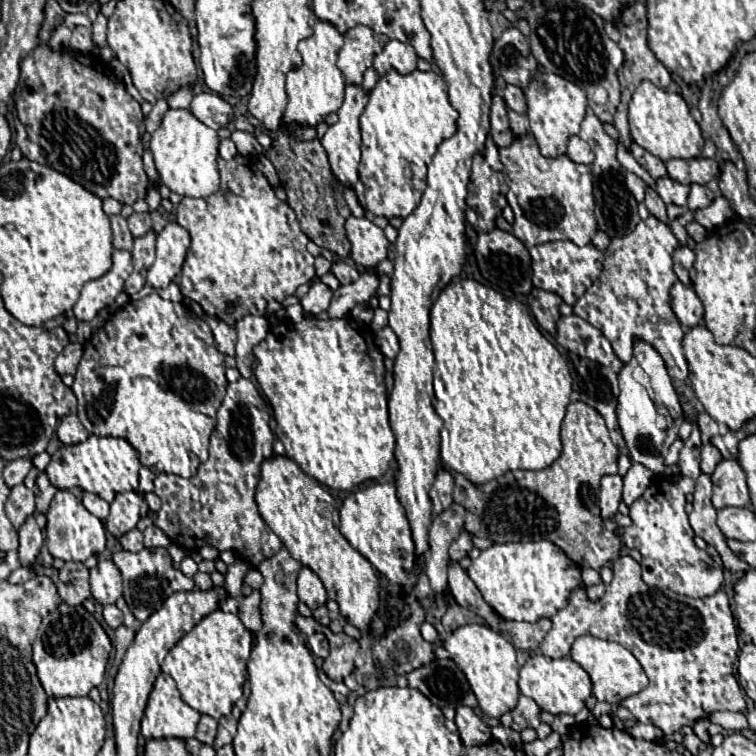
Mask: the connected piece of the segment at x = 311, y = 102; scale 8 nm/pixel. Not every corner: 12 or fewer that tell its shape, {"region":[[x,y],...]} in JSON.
{"region":[[315,21],[287,77],[283,125],[317,127],[343,103],[343,35]]}

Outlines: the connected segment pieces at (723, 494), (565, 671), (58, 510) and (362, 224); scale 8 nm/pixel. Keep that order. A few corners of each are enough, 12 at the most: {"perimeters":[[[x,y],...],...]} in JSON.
{"perimeters":[[[723,459],[713,481],[719,507],[749,509],[745,471]],[[533,653],[519,689],[551,715],[575,715],[591,697],[569,657]],[[57,491],[47,549],[63,561],[105,555],[105,527],[81,499]],[[369,219],[345,221],[351,257],[363,269],[387,259],[389,241]]]}

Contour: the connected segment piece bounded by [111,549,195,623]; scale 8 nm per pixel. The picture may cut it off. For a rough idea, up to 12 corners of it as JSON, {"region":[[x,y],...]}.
{"region":[[165,549],[113,553],[141,623],[171,593],[193,591]]}

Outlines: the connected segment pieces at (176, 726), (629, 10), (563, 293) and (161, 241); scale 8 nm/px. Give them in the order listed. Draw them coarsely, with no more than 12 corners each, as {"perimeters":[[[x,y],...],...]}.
{"perimeters":[[[161,673],[149,695],[145,739],[191,739],[201,713]],[[623,9],[619,47],[621,103],[613,117],[619,143],[631,151],[627,103],[649,79],[667,89],[671,73],[647,47],[647,9]],[[571,241],[535,245],[533,285],[575,303],[605,253]],[[167,223],[157,235],[157,259],[147,285],[165,289],[181,271],[189,233]]]}

